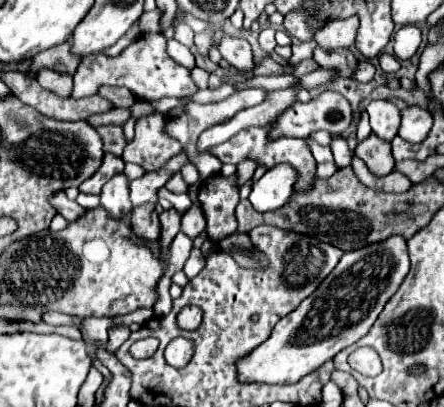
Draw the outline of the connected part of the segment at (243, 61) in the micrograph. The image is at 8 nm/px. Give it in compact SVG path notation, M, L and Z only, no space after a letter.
M223 35L219 41L219 51L227 63L241 71L251 71L253 69L253 53L251 45L235 35Z

